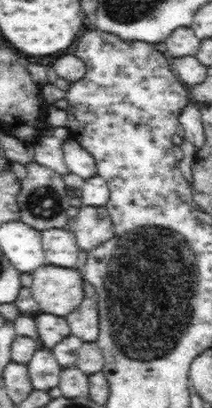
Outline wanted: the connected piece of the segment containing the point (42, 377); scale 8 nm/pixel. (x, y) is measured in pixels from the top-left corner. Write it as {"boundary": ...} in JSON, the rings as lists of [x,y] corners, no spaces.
{"boundary":[[[38,349],[27,364],[27,369],[33,389],[47,392],[58,386],[62,367],[51,349]]]}

